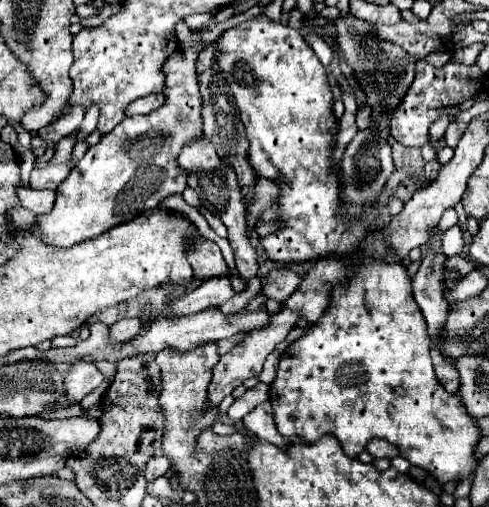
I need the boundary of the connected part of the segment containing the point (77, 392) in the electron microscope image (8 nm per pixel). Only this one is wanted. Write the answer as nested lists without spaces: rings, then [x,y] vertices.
[[[76,363],[68,373],[68,379],[64,379],[64,387],[68,397],[78,403],[104,381],[108,383],[106,375],[102,375],[102,371],[94,363]]]

